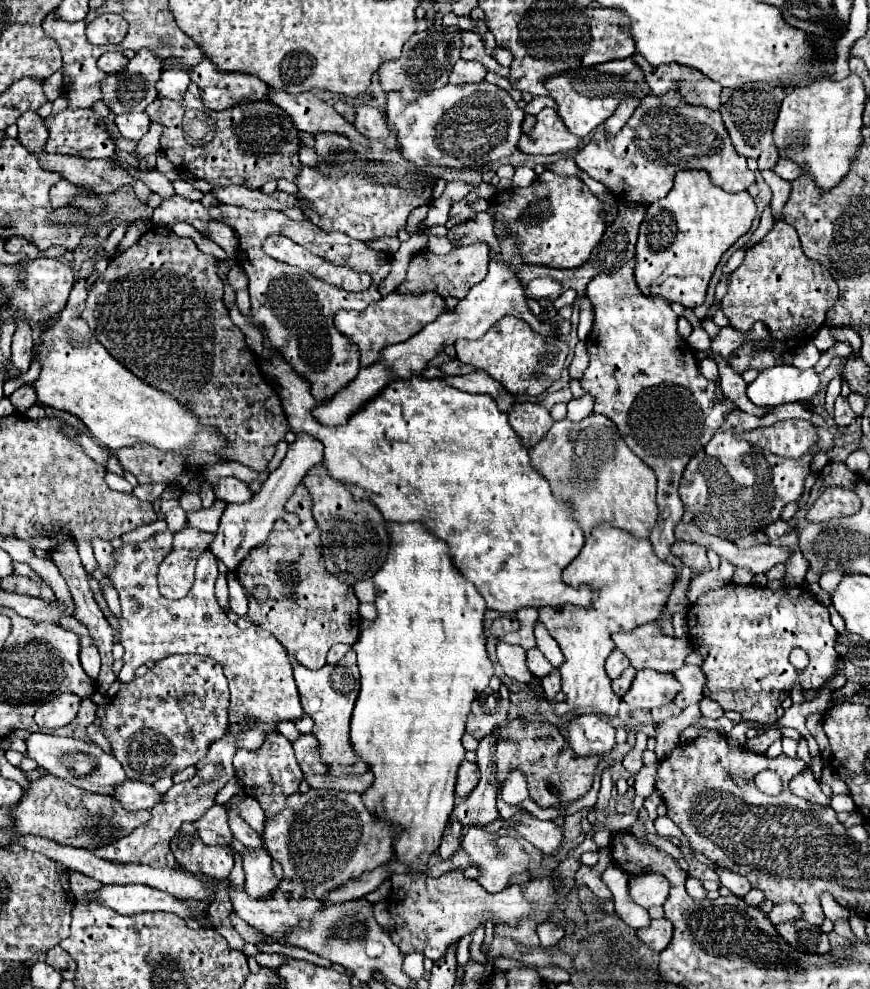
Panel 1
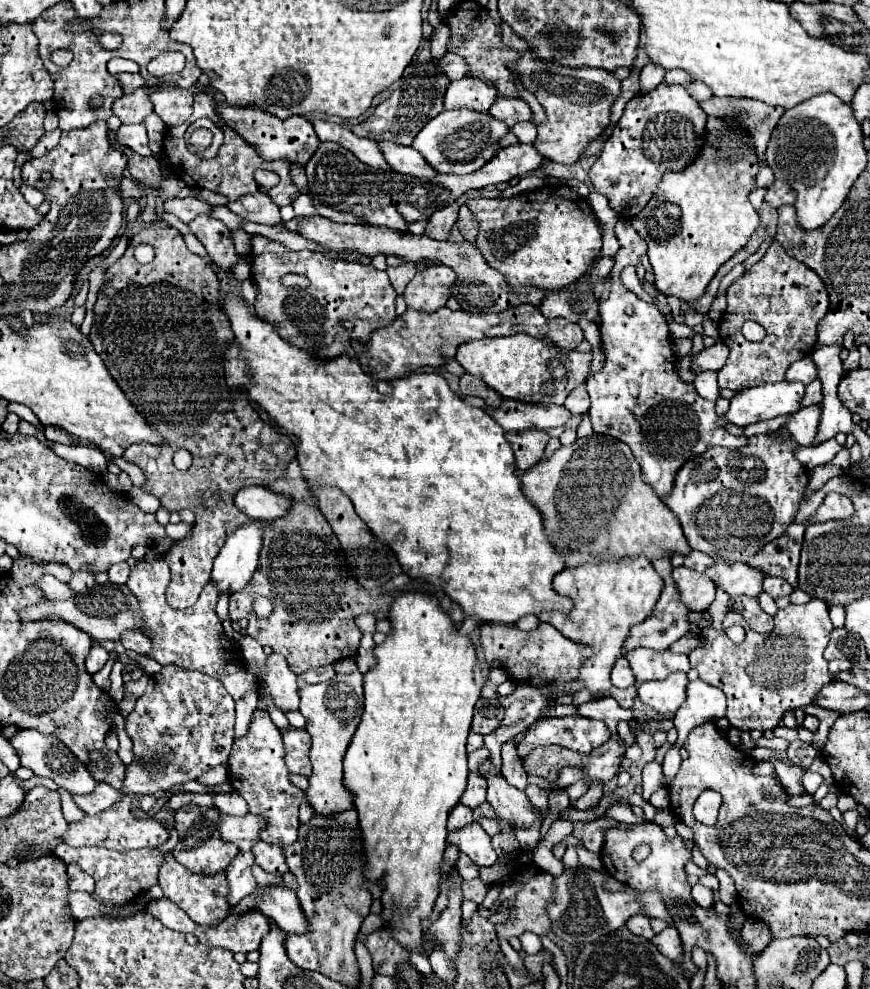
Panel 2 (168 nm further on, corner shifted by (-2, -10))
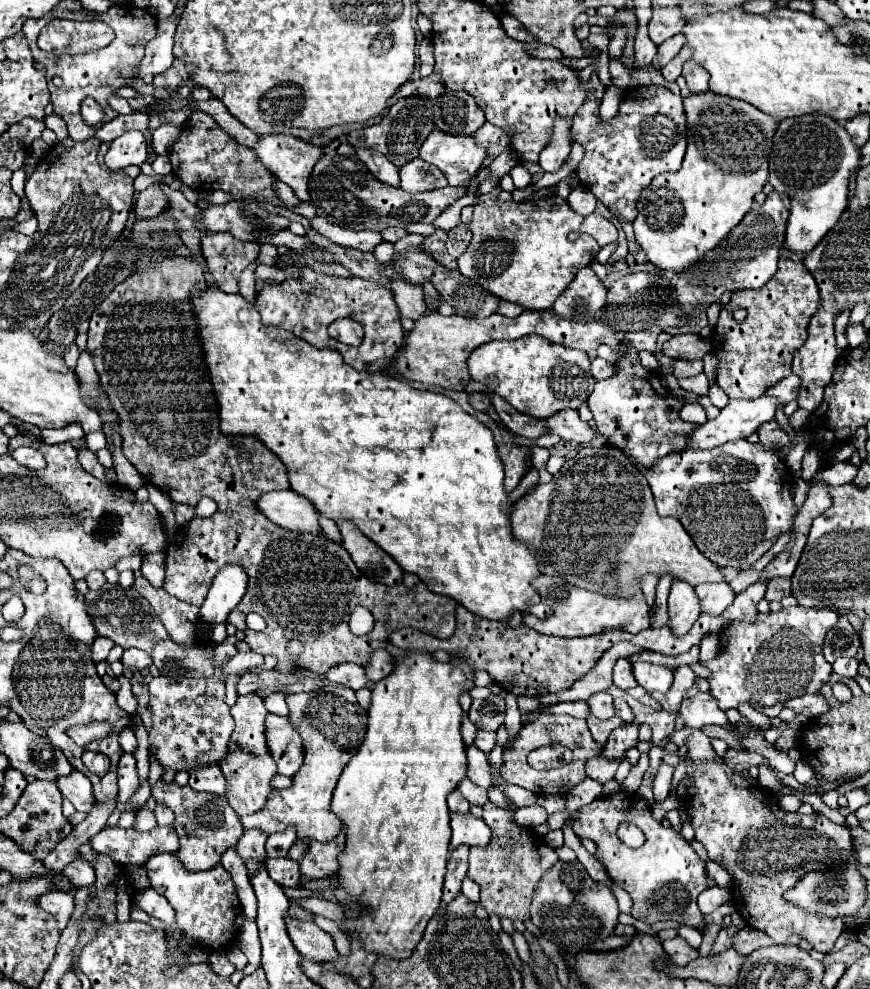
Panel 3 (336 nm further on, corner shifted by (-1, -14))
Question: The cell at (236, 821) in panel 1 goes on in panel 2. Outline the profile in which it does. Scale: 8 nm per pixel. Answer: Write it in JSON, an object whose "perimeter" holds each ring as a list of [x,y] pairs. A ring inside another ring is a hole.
{"perimeter":[[[259,840],[253,846],[253,854],[255,854],[255,862],[269,874],[275,876],[283,876],[287,872],[287,862],[283,858],[283,848],[281,846],[273,846],[267,844],[263,840]]]}

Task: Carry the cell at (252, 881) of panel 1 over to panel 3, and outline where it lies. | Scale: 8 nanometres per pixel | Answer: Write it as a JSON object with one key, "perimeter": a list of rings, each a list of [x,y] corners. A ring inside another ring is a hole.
{"perimeter":[[[286,914],[284,920],[286,920],[288,936],[292,938],[296,950],[302,956],[308,956],[308,958],[320,960],[320,962],[330,962],[338,956],[332,936],[326,934],[324,930],[320,930],[312,920],[310,922],[296,920],[290,914]]]}

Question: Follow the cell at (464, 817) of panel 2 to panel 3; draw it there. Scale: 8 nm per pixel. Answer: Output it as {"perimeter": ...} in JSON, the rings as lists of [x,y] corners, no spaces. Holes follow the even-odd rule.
{"perimeter":[[[454,790],[448,796],[448,808],[450,808],[450,812],[456,812],[456,814],[468,814],[470,812],[470,804],[458,794],[458,790]]]}

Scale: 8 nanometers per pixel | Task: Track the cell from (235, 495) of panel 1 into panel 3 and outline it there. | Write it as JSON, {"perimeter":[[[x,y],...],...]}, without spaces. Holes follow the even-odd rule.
{"perimeter":[[[278,490],[278,492],[266,492],[260,494],[254,504],[268,520],[274,524],[294,530],[294,532],[320,532],[318,526],[318,512],[300,494],[294,490]]]}

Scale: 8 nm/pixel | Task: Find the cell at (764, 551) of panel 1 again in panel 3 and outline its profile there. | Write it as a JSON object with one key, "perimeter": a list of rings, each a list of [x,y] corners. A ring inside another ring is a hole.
{"perimeter":[[[706,582],[696,586],[696,594],[702,602],[702,612],[708,614],[720,614],[724,612],[736,598],[734,590],[728,582]]]}

